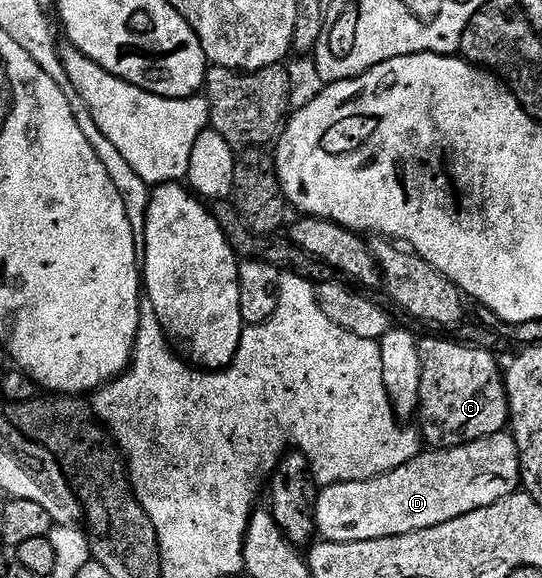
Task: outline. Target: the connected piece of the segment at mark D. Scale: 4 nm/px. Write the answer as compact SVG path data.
M502 432L492 434L486 438L480 438L474 442L468 442L462 446L451 446L448 448L429 448L417 455L407 464L395 468L386 474L380 474L374 478L354 478L351 482L342 482L338 480L335 484L324 487L318 493L317 507L315 508L315 520L317 521L318 535L326 542L354 542L355 540L383 540L387 536L403 536L407 532L415 532L423 528L435 528L435 524L447 524L447 520L455 520L472 510L487 508L495 504L495 500L503 500L507 496L518 493L521 486L521 457L519 448L515 444L512 433Z

